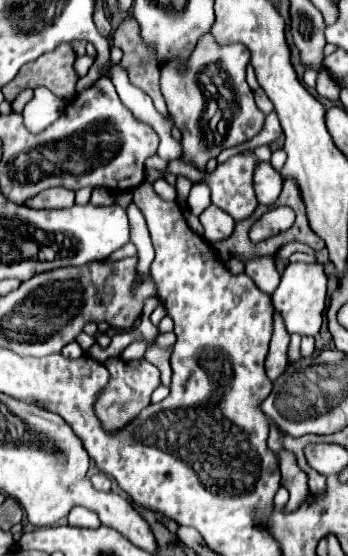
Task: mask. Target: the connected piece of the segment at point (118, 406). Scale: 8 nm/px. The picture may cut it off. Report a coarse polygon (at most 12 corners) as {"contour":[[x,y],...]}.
{"contour":[[108,358],[94,412],[122,430],[150,404],[160,372],[146,360]]}

